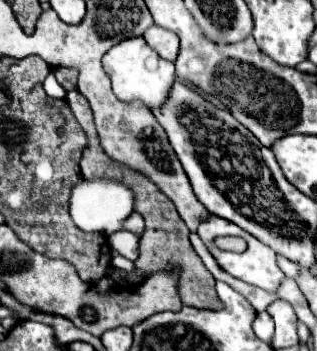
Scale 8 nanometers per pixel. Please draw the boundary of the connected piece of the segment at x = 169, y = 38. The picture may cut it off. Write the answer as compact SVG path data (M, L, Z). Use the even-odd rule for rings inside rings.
M149 27L143 39L167 61L175 61L179 55L179 37L173 31L167 31L163 27Z

